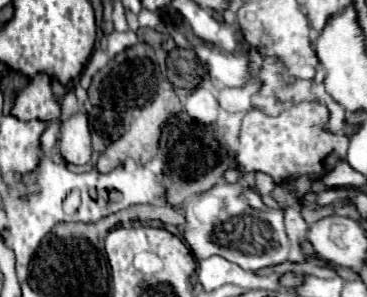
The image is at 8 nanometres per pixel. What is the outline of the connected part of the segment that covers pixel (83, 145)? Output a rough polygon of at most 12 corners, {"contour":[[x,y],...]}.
{"contour":[[85,112],[63,122],[59,150],[71,164],[91,160]]}

